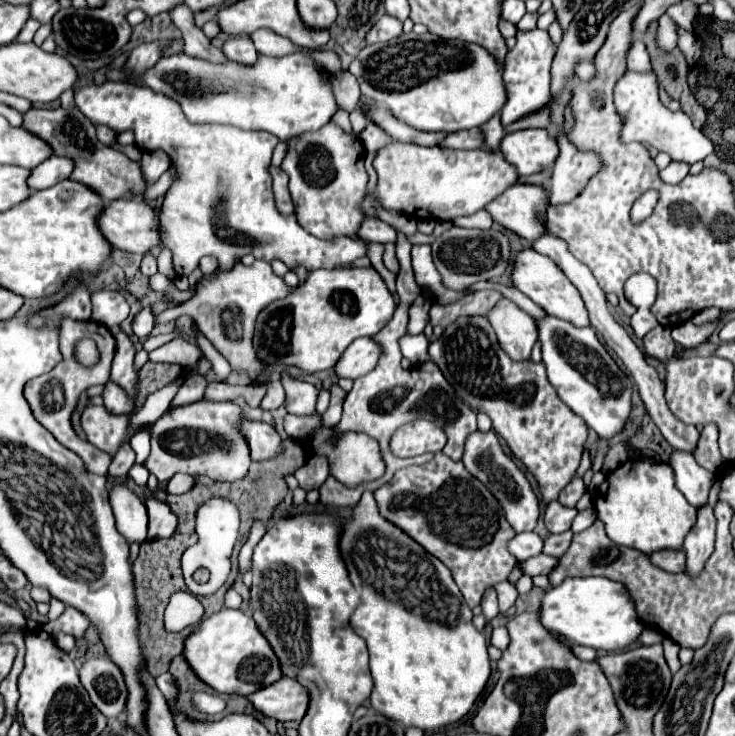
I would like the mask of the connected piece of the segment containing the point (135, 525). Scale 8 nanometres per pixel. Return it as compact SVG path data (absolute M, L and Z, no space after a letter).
M116 481L110 491L110 505L114 509L116 527L132 543L144 543L148 539L148 513L146 505L128 489L124 481Z

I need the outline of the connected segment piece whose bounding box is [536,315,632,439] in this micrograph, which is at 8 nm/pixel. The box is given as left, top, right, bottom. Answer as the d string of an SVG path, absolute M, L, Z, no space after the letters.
M546 315L536 321L538 341L542 345L542 363L546 365L548 381L556 387L558 397L574 411L584 423L600 437L612 439L624 429L624 421L630 415L632 381L618 369L614 359L606 353L596 337L596 331L576 329L568 321Z

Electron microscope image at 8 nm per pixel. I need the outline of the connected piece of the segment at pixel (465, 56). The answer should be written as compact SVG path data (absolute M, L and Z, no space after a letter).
M402 33L400 37L376 45L366 45L358 57L350 63L348 69L360 83L360 93L374 103L380 103L390 109L390 113L404 121L406 125L418 131L442 131L454 133L462 129L480 127L506 103L506 91L502 81L502 67L498 67L496 59L480 45L464 43L464 41L446 41L434 37L430 33Z

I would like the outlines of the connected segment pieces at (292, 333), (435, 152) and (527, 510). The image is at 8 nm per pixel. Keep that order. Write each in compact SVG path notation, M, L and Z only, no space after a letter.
M374 267L368 269L316 269L308 273L306 281L300 283L288 297L272 301L264 313L256 319L256 355L270 367L298 367L306 373L316 373L330 369L344 349L358 337L368 337L378 333L394 315L396 301L390 295L384 279Z
M390 143L384 149L378 151L374 159L374 167L378 173L378 183L372 193L366 193L364 201L361 203L361 210L366 218L376 217L376 207L380 205L386 211L404 211L410 217L416 219L436 219L436 221L454 221L456 217L462 215L472 215L480 209L484 209L494 197L498 197L506 187L514 185L518 179L516 169L502 157L500 151L490 153L484 149L474 149L474 151L456 151L440 147L420 147L412 143Z
M474 431L466 441L462 461L464 461L466 469L496 495L496 499L500 501L500 505L506 511L508 523L514 527L516 533L532 531L536 527L536 519L540 515L540 501L538 501L536 493L532 491L532 485L528 483L524 471L508 455L504 455L494 431L486 431L486 433Z

